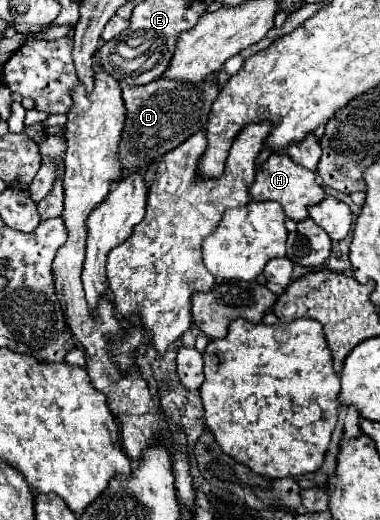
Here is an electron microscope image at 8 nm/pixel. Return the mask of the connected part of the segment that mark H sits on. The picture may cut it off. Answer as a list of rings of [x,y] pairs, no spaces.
[[[272,153],[258,169],[254,183],[250,185],[250,197],[254,201],[278,201],[288,219],[302,221],[308,217],[308,207],[324,199],[324,189],[316,183],[316,173],[294,163],[286,153]]]

